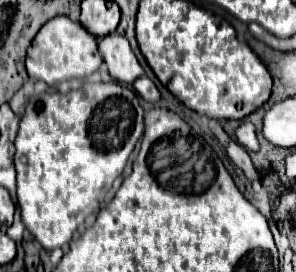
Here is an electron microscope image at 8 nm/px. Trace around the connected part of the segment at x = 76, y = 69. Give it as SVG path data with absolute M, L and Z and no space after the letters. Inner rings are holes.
M55 16L53 20L45 22L37 36L33 38L33 44L27 52L27 72L29 76L47 82L49 86L73 80L73 78L85 78L99 70L101 56L97 52L97 40L91 32L87 32L79 22L71 22L69 16Z

